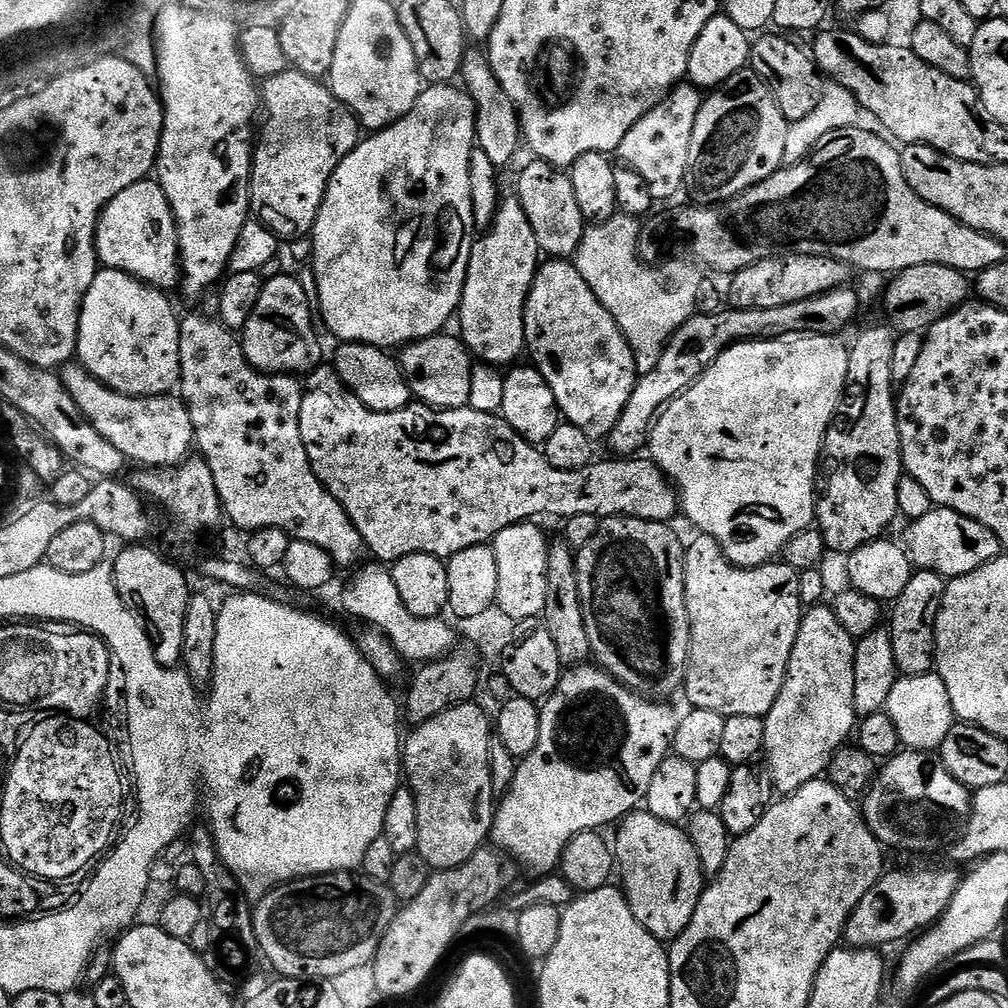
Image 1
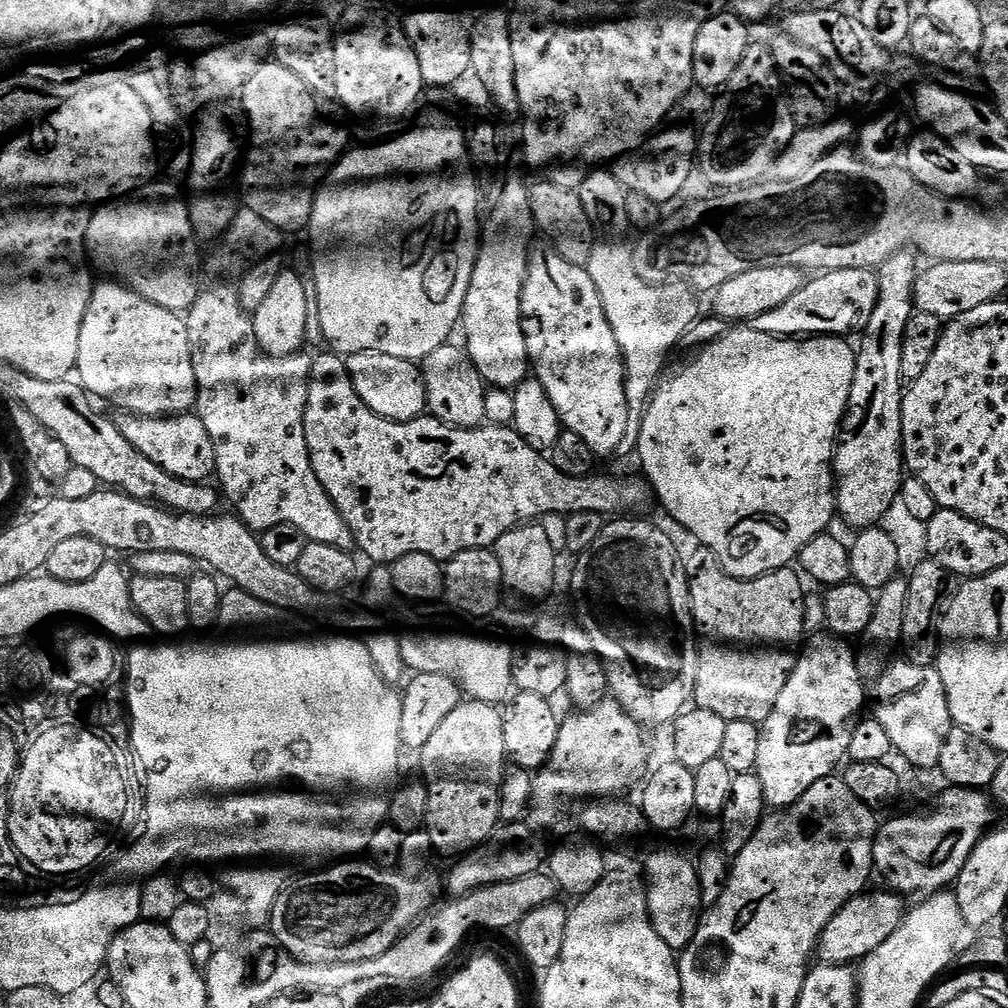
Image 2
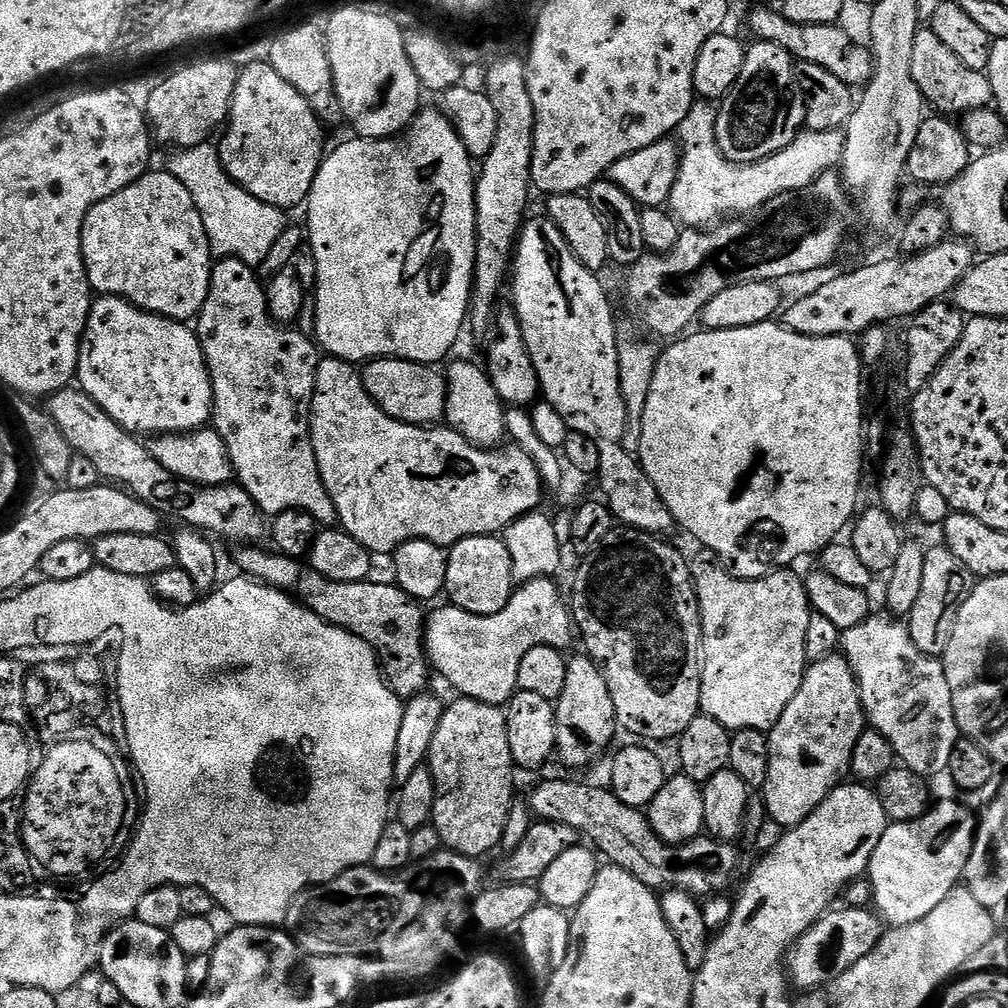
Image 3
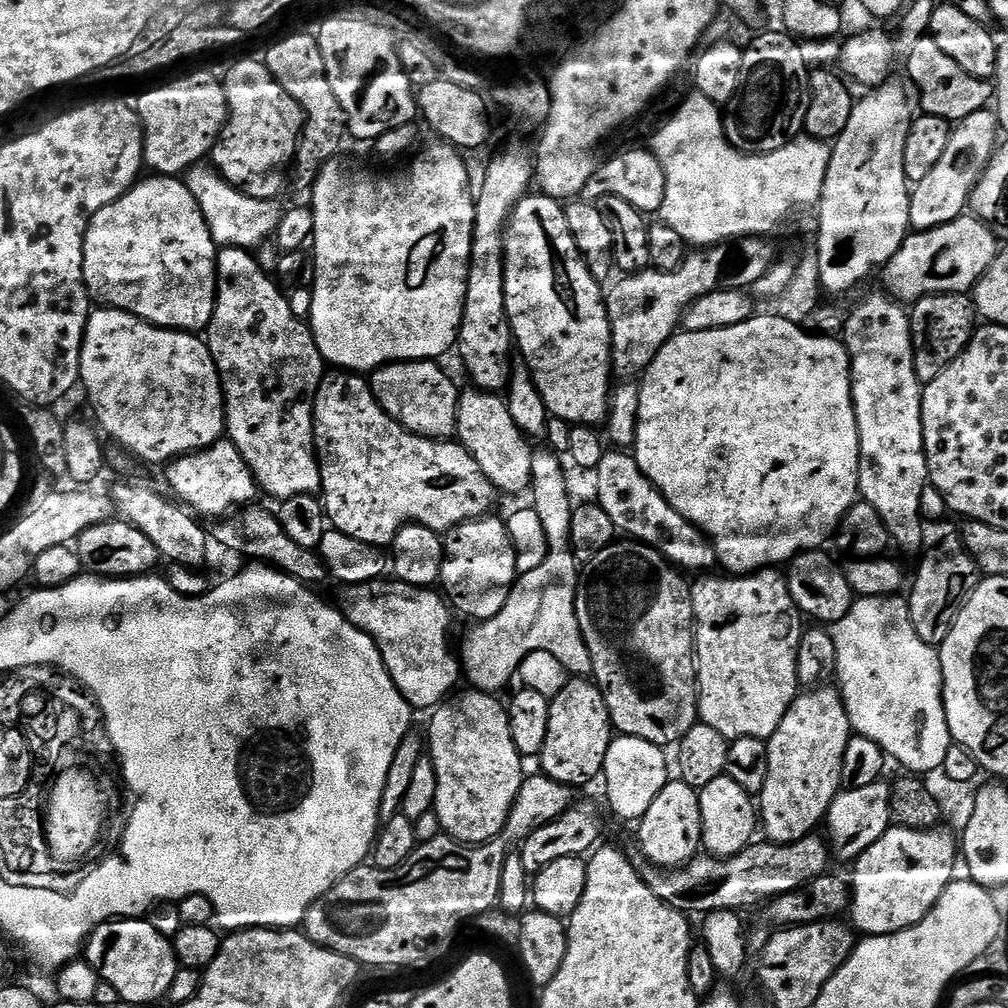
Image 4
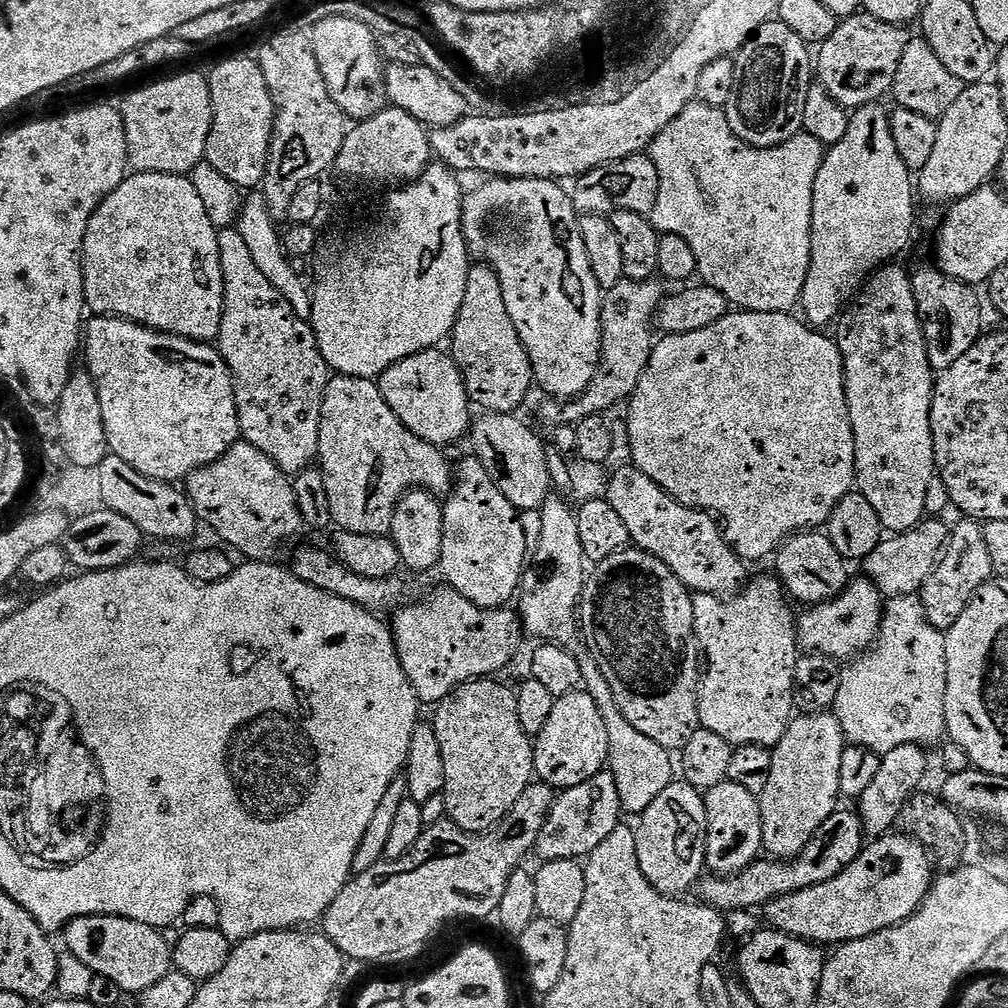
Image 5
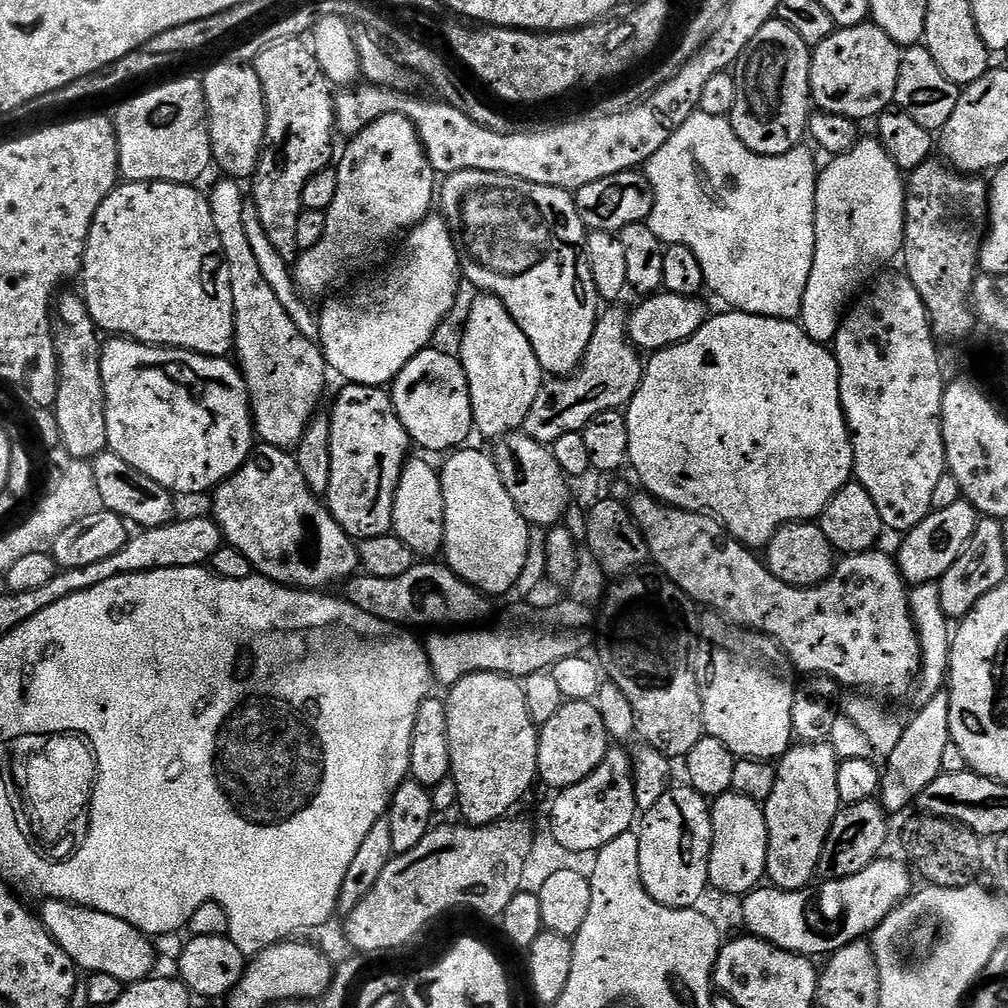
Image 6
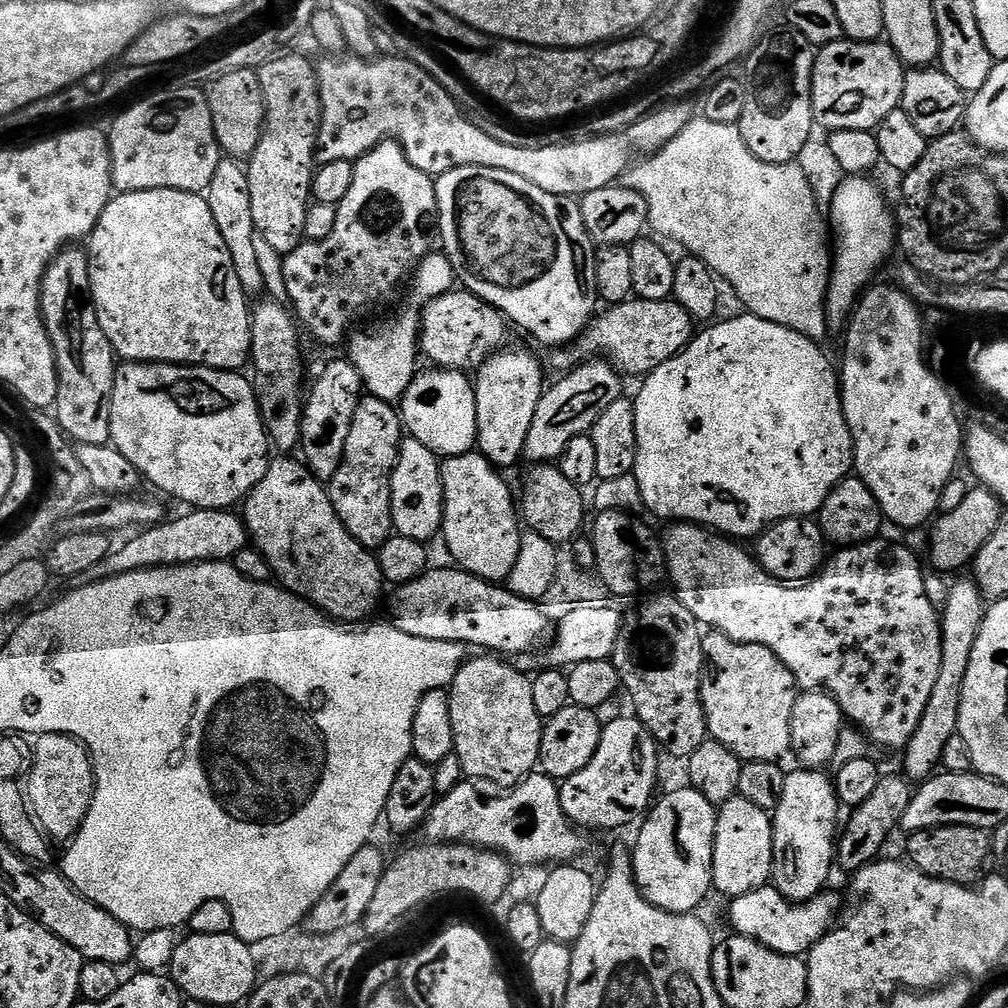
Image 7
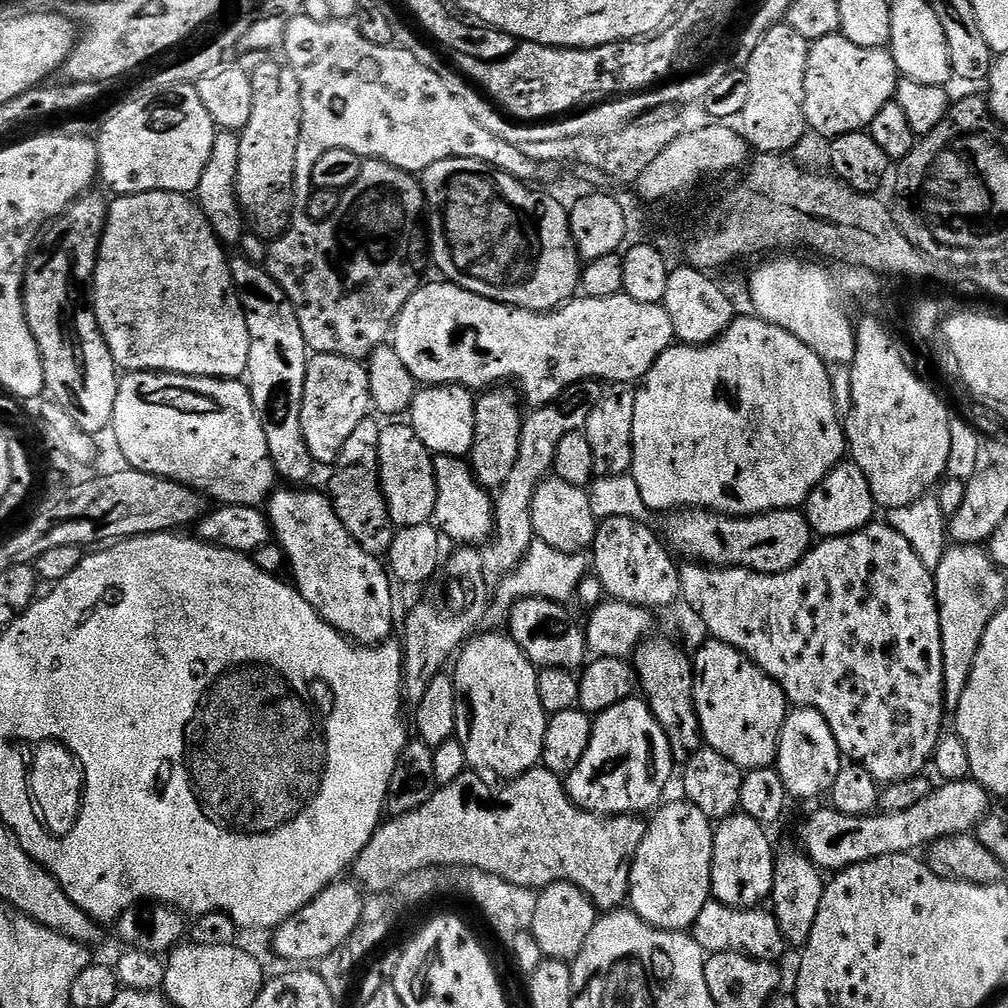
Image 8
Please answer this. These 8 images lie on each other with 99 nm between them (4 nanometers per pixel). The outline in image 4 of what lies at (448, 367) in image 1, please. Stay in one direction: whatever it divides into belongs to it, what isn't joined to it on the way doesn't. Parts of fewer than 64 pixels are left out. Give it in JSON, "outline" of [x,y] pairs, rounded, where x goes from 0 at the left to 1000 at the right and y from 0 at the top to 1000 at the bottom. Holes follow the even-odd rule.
{"outline":[[[479,387],[467,388],[457,388],[451,436],[459,440],[470,458],[474,458],[478,470],[482,470],[489,484],[497,489],[516,488],[519,484],[521,487],[528,478],[530,444],[525,434],[516,428],[510,415],[506,415],[504,399],[499,392]]]}

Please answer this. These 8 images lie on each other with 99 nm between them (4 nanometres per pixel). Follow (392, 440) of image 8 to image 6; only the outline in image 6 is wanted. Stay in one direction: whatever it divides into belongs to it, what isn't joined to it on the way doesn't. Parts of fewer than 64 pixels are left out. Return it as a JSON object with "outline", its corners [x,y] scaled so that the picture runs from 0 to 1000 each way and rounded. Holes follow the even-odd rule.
{"outline":[[[406,455],[402,459],[397,477],[391,490],[391,506],[389,507],[389,528],[403,542],[407,542],[410,550],[425,554],[428,548],[436,549],[440,543],[440,495],[437,481],[437,469],[428,464],[421,456]]]}

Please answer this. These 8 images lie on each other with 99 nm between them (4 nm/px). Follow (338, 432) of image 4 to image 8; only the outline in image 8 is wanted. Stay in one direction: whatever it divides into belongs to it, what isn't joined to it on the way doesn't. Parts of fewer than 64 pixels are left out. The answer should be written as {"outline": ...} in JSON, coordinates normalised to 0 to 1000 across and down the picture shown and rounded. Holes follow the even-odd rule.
{"outline":[[[372,415],[355,419],[351,431],[343,435],[343,442],[339,442],[339,450],[333,455],[333,469],[329,472],[329,488],[327,487],[329,501],[333,503],[335,514],[343,522],[343,526],[364,548],[375,553],[384,549],[391,531],[385,499],[377,485],[378,424],[378,418],[375,419]]]}

